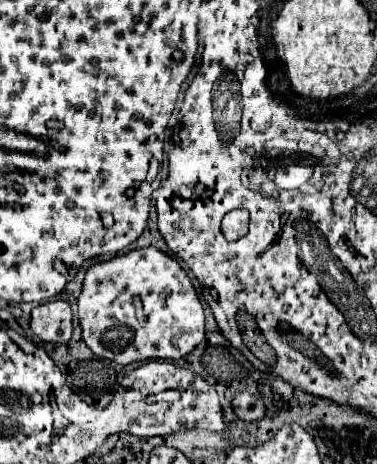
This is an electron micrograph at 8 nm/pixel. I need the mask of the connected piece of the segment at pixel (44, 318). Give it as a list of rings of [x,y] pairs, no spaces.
[[[67,301],[43,303],[31,313],[31,329],[39,339],[47,343],[65,345],[73,333],[71,317],[71,305]]]

